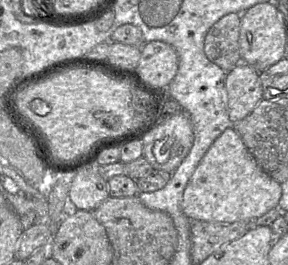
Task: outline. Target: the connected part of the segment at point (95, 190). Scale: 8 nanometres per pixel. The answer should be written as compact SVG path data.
M91 165L74 174L69 198L78 210L93 211L108 197L107 181Z

